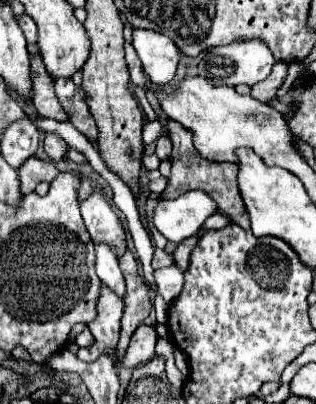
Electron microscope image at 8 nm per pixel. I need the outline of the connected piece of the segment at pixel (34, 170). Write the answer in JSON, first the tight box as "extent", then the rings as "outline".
{"extent":[19,158,59,194],"outline":[[[29,158],[19,168],[19,178],[21,178],[23,194],[31,194],[37,188],[37,184],[51,182],[57,174],[59,174],[59,170],[57,170],[55,162],[41,160],[41,158]]]}

